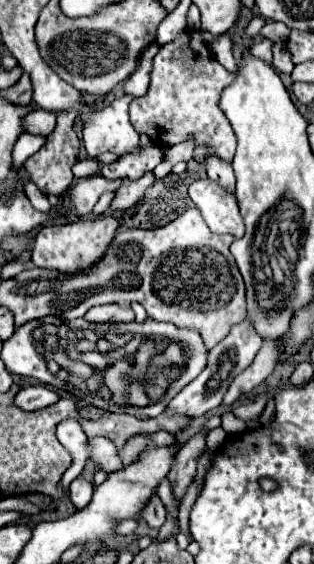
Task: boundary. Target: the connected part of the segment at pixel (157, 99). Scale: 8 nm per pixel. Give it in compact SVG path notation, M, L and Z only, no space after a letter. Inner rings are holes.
M186 29L182 31L174 41L160 47L158 55L154 57L154 71L152 71L152 83L144 97L134 99L130 103L130 123L136 127L136 131L142 135L148 135L154 145L178 145L188 139L194 139L194 161L204 165L206 157L214 153L222 161L232 161L236 151L236 135L232 133L232 127L228 125L228 119L224 117L222 109L218 107L220 93L224 87L232 83L234 73L224 69L208 51L208 45L200 31Z

